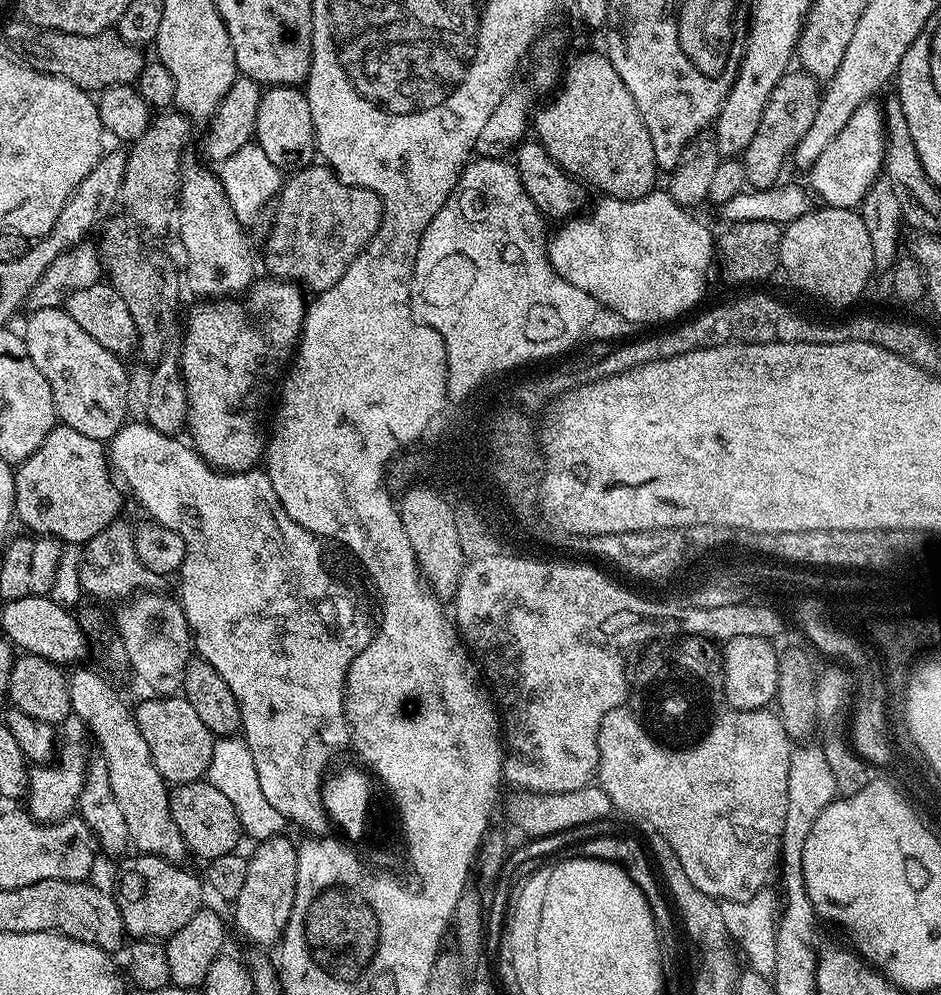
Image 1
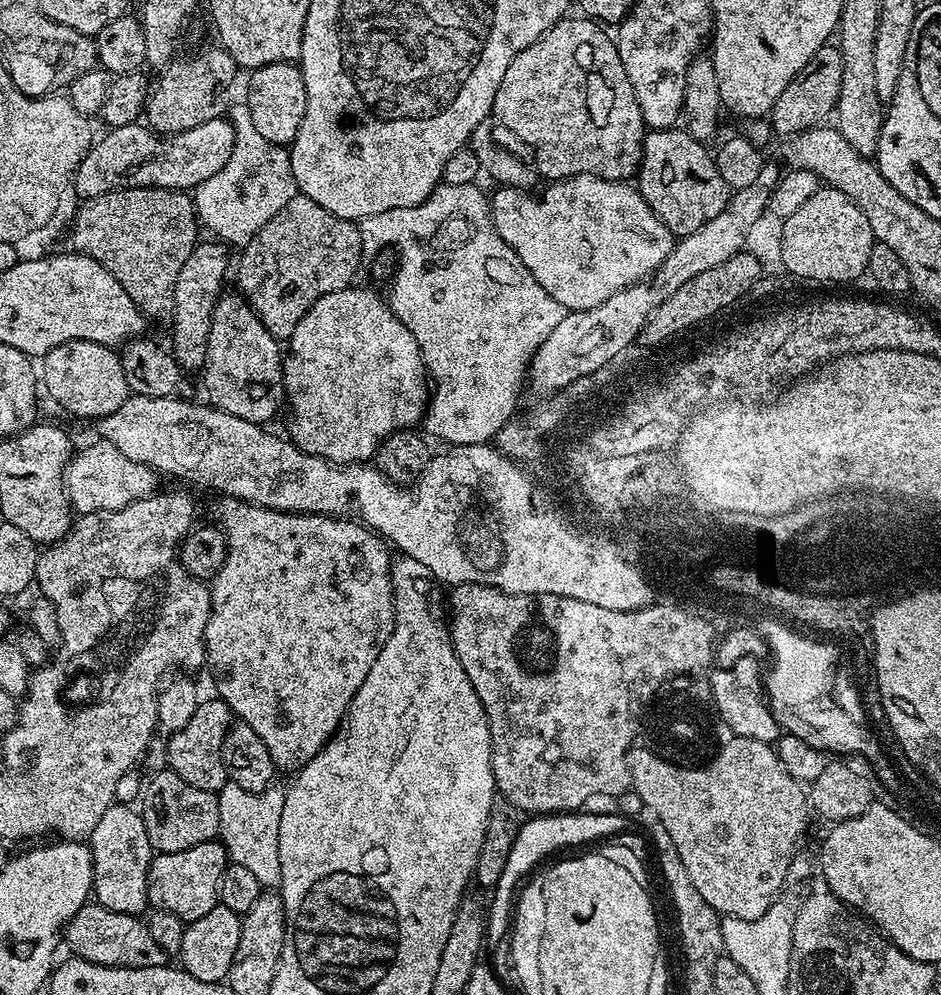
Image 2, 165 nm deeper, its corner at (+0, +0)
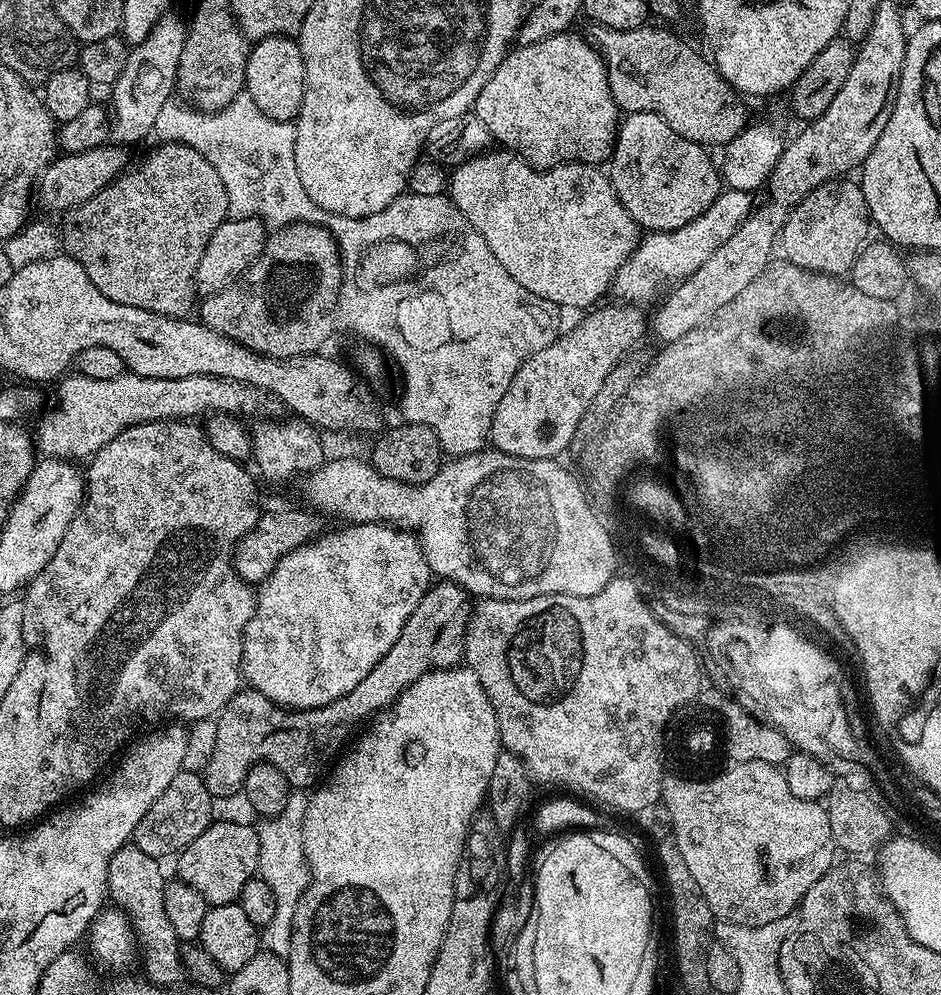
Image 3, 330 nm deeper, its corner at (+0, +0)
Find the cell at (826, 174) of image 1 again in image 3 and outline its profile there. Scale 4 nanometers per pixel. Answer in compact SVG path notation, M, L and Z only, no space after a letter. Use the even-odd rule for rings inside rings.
M728 188L721 191L714 203L702 215L694 218L694 222L686 222L686 226L673 232L648 232L636 245L630 258L626 258L626 262L618 270L616 279L612 281L611 291L617 292L624 299L621 301L628 306L644 306L640 304L648 304L652 299L655 301L665 290L671 289L677 282L694 274L694 270L698 270L702 266L702 262L706 262L706 258L710 258L710 254L714 254L714 250L718 250L718 246L722 246L722 242L726 242L726 238L730 238L730 234L734 234L734 230L738 230L740 223L752 213L754 207L752 200L754 200L753 193Z

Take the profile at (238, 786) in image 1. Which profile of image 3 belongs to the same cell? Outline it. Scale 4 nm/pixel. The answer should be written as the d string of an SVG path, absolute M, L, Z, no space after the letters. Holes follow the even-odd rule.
M289 791L286 810L282 814L273 816L259 825L260 833L260 867L259 879L274 890L274 902L278 906L274 909L274 922L266 926L259 933L258 944L263 949L267 944L278 944L280 940L292 940L292 927L294 926L294 914L300 901L300 896L307 890L309 882L308 863L304 857L304 843L302 842L302 830L300 823L304 821L308 796L303 791Z

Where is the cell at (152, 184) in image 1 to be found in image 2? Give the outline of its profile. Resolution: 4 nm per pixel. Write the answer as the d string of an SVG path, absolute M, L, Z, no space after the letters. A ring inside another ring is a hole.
M204 48L185 60L180 59L173 59L159 73L160 81L157 84L155 81L146 105L147 127L162 136L175 136L182 130L202 126L202 122L210 122L210 118L224 116L230 108L228 95L232 92L238 66L225 48Z

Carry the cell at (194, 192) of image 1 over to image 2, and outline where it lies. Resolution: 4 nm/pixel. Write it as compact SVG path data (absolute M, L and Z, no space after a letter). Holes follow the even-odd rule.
M239 294L221 295L214 306L214 314L210 322L210 338L206 342L206 358L202 369L204 375L204 392L207 403L220 408L234 418L246 418L246 422L267 425L283 409L286 404L284 394L284 362L282 344L275 336L262 326L258 314L250 307L247 300Z

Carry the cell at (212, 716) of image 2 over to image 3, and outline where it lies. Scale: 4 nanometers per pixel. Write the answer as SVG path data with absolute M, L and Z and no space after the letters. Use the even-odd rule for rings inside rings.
M433 583L422 598L422 602L418 602L414 614L410 614L406 626L402 626L402 634L398 642L394 642L394 646L386 650L386 658L382 658L382 662L378 662L378 666L374 666L374 670L370 670L370 674L366 674L366 678L362 678L362 682L358 682L358 686L354 686L350 694L342 694L342 698L326 706L318 706L310 710L279 708L270 698L266 698L266 694L262 694L254 687L248 686L236 692L234 698L226 702L219 716L215 717L218 726L218 742L214 742L214 754L210 756L210 762L204 767L202 773L209 794L213 798L232 796L235 792L237 795L244 787L249 770L256 764L274 766L284 775L286 782L293 789L308 790L319 785L322 777L333 767L334 761L353 739L352 731L355 730L356 724L363 725L383 712L385 708L391 708L396 699L424 673L434 672L438 668L455 668L463 661L464 635L468 629L468 618L473 610L473 605L468 604L468 600L470 601L469 593L456 584Z

